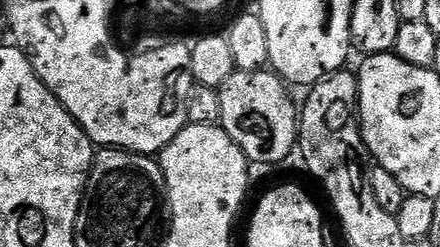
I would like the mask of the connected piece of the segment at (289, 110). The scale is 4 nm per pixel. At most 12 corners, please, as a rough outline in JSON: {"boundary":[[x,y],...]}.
{"boundary":[[272,69],[224,81],[220,125],[251,164],[298,146],[300,107]]}

